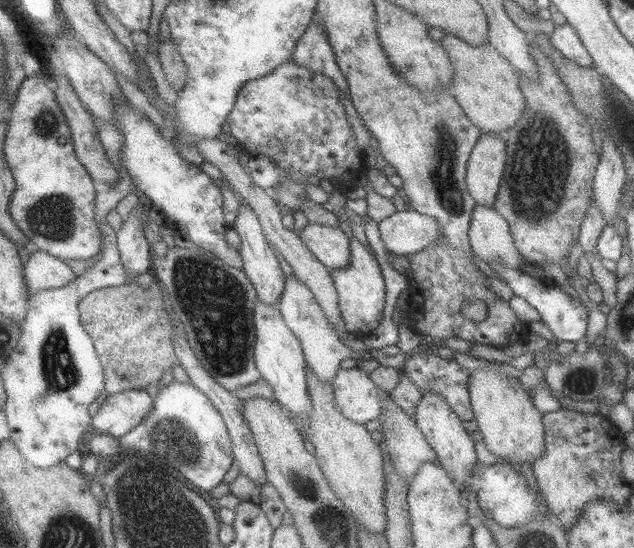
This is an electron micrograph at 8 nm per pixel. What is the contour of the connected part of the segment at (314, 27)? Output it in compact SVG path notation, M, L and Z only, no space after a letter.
M312 21L307 31L298 39L290 61L316 74L329 76L343 91L346 98L350 99L346 77L339 69L331 48L325 30L317 22Z

